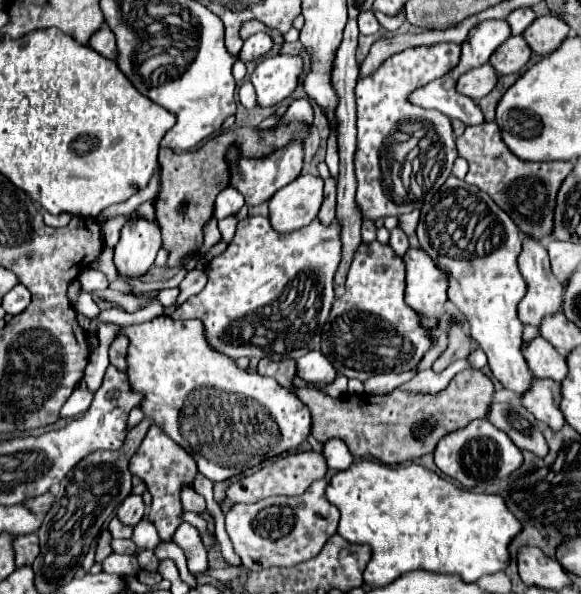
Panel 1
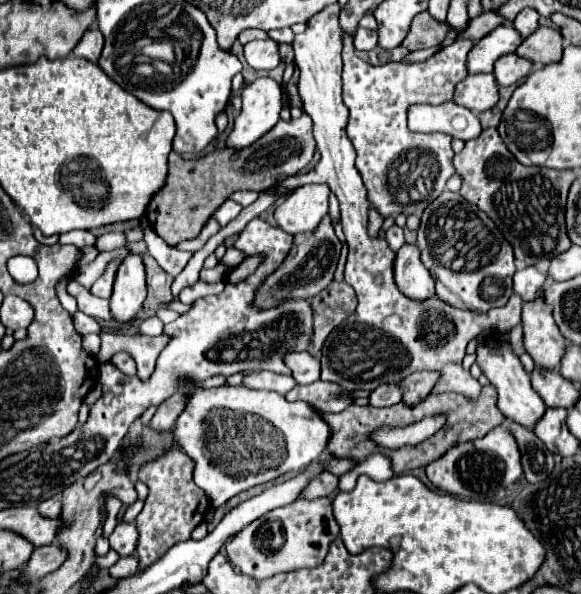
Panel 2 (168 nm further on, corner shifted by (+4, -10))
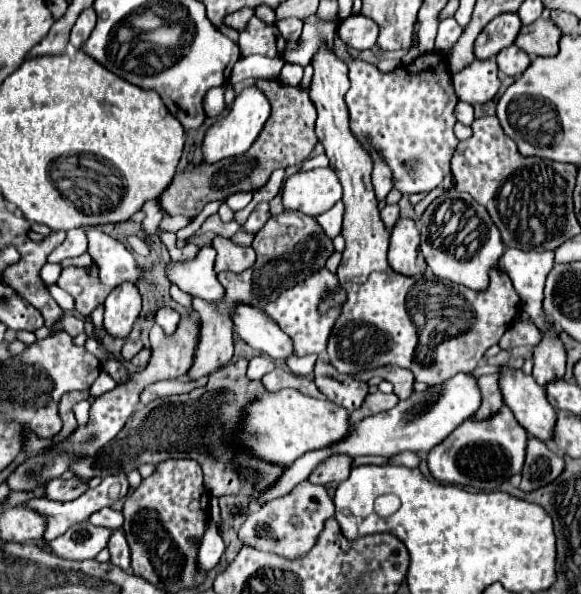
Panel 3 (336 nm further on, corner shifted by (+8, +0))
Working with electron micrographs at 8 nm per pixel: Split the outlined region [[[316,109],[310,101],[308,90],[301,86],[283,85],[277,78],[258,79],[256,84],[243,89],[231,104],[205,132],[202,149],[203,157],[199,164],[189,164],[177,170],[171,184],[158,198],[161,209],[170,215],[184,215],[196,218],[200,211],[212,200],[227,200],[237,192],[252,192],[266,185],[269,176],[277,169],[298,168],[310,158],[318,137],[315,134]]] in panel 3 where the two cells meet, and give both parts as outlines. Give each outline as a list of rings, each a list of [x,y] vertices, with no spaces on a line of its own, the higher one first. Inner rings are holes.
[[[277,78],[258,79],[256,86],[271,99],[272,111],[260,136],[251,144],[247,152],[227,157],[214,164],[200,160],[199,164],[189,164],[177,170],[171,184],[158,198],[161,209],[170,215],[184,215],[196,218],[200,211],[212,200],[227,200],[237,192],[252,192],[266,185],[269,176],[277,169],[298,168],[310,158],[318,137],[315,134],[316,109],[310,101],[308,90],[301,86],[283,85]]]
[[[256,84],[243,89],[235,97],[233,104],[229,106],[228,110],[218,118],[214,125],[211,125],[206,130],[202,143],[202,160],[208,164],[214,164],[227,157],[234,157],[247,152],[251,144],[260,136],[260,131],[263,130],[266,121],[268,121],[271,111],[271,99],[266,97],[263,90],[259,89]]]

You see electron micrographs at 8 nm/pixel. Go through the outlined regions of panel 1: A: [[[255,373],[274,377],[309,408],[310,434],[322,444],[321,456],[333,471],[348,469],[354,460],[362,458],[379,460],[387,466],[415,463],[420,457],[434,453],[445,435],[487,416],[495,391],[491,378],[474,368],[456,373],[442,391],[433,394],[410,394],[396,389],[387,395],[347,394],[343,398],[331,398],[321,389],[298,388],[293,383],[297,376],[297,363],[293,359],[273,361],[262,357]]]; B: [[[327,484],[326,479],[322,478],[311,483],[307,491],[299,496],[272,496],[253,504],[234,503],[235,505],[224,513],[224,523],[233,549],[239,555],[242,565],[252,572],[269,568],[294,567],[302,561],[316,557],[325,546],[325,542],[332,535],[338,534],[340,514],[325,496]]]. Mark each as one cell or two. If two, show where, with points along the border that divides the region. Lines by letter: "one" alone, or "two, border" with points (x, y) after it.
A: two, border (322, 444), (330, 436), (336, 436), (345, 443), (348, 452), (354, 459)
B: one

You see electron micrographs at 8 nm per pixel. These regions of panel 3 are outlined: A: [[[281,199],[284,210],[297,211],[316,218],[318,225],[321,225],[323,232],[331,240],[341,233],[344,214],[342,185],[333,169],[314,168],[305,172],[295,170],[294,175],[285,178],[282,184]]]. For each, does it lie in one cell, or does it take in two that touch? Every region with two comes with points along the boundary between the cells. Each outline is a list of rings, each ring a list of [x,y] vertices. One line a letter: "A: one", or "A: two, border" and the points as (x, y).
A: two, border (341, 200), (337, 200), (327, 210), (315, 217)

